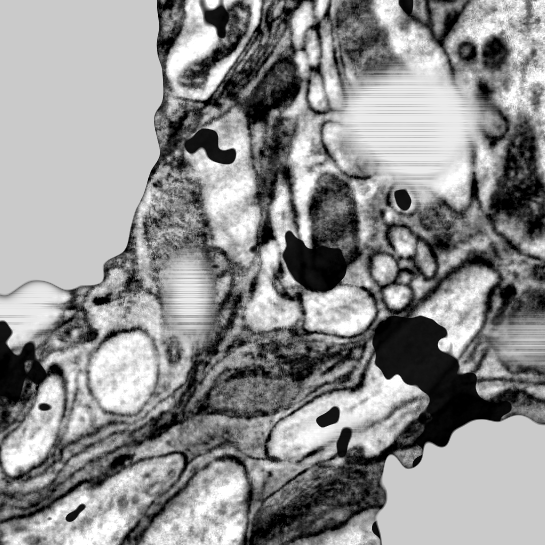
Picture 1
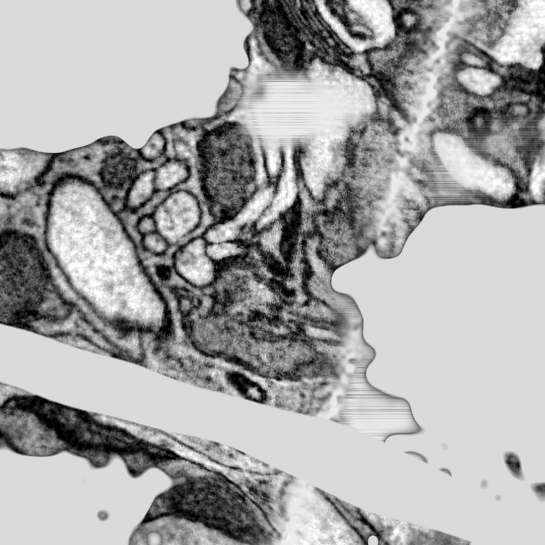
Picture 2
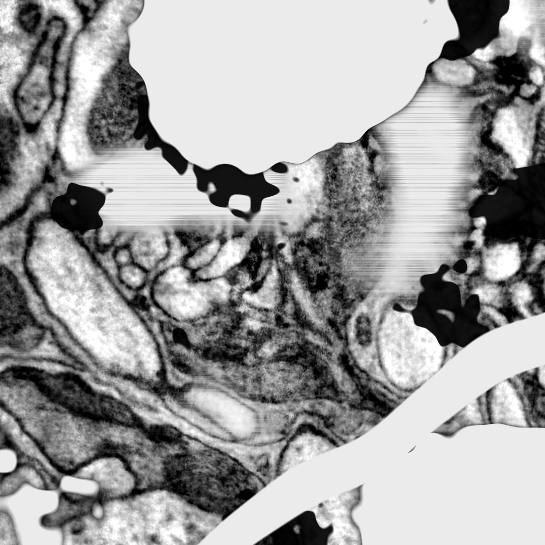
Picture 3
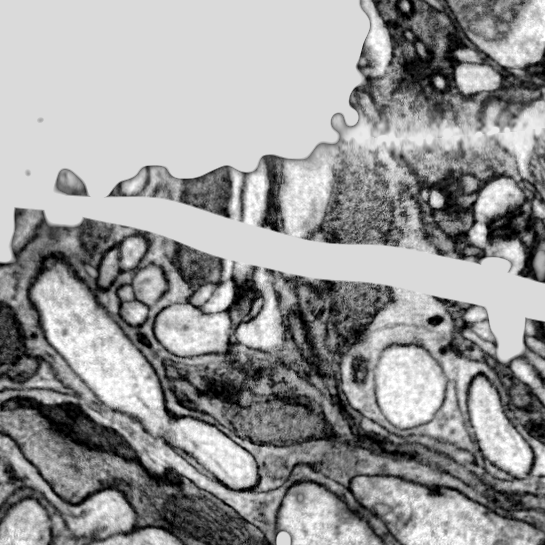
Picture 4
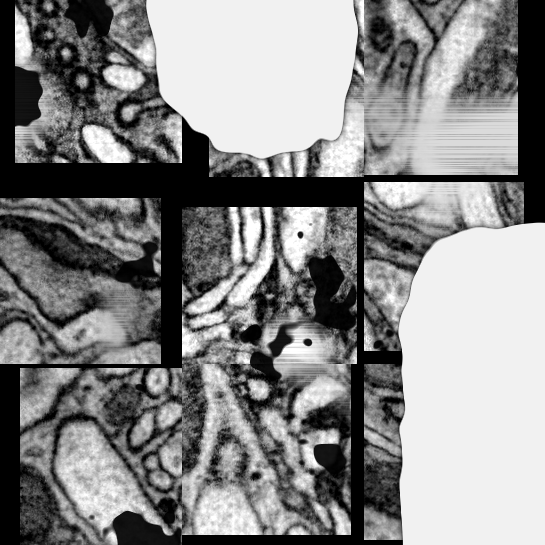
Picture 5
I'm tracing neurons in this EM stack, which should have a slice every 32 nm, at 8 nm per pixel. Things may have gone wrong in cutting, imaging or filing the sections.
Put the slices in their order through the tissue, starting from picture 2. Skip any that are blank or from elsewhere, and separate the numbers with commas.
2, 5, 3, 4, 1

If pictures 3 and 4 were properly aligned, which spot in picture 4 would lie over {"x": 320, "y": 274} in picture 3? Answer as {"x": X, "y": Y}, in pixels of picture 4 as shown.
{"x": 317, "y": 310}

